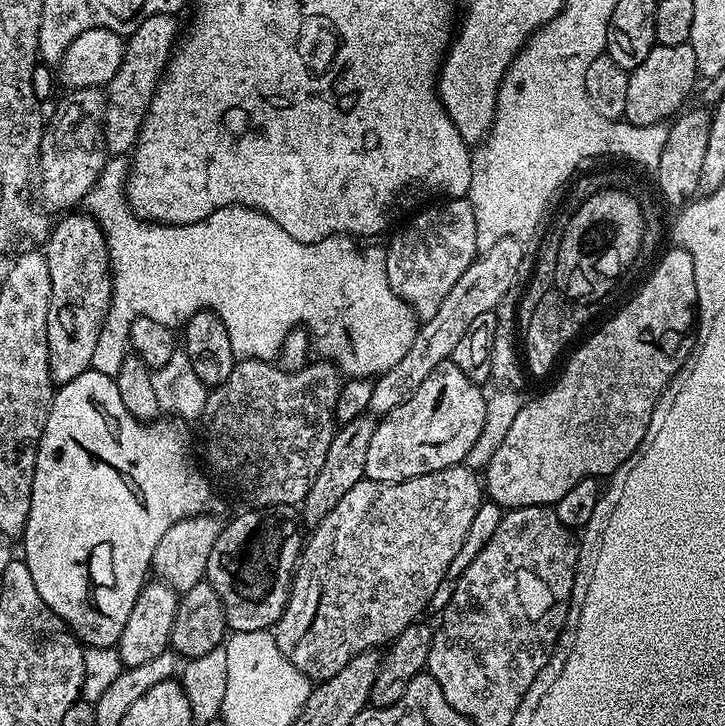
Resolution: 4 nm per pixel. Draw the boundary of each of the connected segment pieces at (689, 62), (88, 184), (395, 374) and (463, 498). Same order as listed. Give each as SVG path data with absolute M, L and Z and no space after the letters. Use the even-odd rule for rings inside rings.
M691 43L682 46L657 44L650 50L650 54L646 54L646 62L631 69L626 86L623 119L645 128L675 117L685 107L684 99L691 94L696 80L698 81L698 62L694 58Z
M74 88L65 93L52 116L50 112L47 117L38 161L39 203L45 209L53 208L56 214L67 213L83 201L84 195L94 186L94 182L98 182L106 163L105 93L98 88Z
M515 236L502 238L494 242L494 246L483 249L477 255L472 265L466 270L466 274L462 274L462 278L454 282L450 294L442 298L442 306L438 306L434 318L423 321L417 327L414 342L410 342L410 350L406 350L405 356L394 366L390 366L390 370L375 377L373 384L376 385L368 396L369 409L367 408L367 411L369 413L382 417L390 410L402 406L402 402L410 399L414 390L418 390L418 386L422 386L422 382L430 378L434 366L438 366L451 357L454 346L458 346L470 322L474 322L478 314L496 311L502 298L506 298L513 291L512 283L515 282L516 275L524 264L524 248L520 244L523 243Z
M464 464L393 484L365 478L350 486L342 494L342 502L311 529L312 537L309 540L307 537L303 545L296 561L288 605L274 625L278 650L298 670L305 672L309 680L319 682L338 674L358 654L395 640L406 626L421 619L420 611L439 590L444 575L463 550L480 512L480 496L482 500L481 477Z

